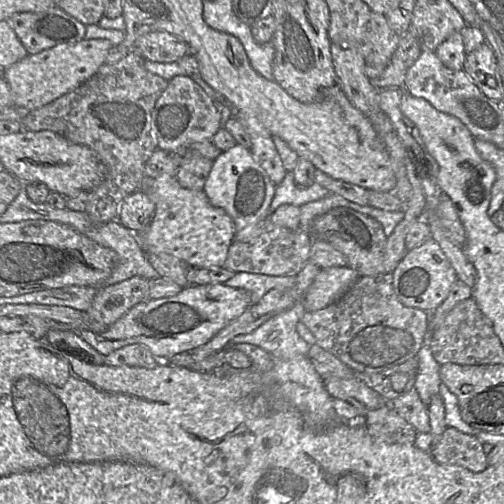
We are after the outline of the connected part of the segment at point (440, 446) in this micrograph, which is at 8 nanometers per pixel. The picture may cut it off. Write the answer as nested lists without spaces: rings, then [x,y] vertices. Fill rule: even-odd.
[[[447,427],[438,438],[434,437],[429,453],[438,463],[458,465],[474,473],[482,472],[489,466],[479,440],[451,427]]]

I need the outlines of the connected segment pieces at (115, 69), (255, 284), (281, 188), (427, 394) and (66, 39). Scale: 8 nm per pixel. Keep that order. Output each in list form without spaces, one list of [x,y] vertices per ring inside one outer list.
[[[133,49],[113,64],[104,63],[92,77],[73,91],[40,108],[25,112],[21,118],[23,129],[53,131],[75,144],[89,147],[104,164],[106,178],[89,192],[90,201],[85,211],[94,225],[117,220],[121,203],[127,196],[140,190],[145,177],[145,164],[153,152],[159,149],[151,127],[151,115],[156,101],[167,88],[168,81],[148,71],[144,60],[138,51]]]
[[[237,272],[225,284],[249,292],[251,304],[257,303],[271,289],[290,289],[295,285],[295,276],[272,276],[258,273]]]
[[[287,172],[282,182],[276,186],[270,212],[283,204],[300,207],[308,202],[319,200],[328,194],[330,194],[330,191],[317,182],[308,187],[297,185],[293,173]]]
[[[423,345],[416,355],[418,362],[414,373],[414,387],[422,402],[428,406],[431,399],[439,394],[441,365],[434,359],[429,345]]]
[[[56,5],[42,12],[17,12],[8,21],[28,54],[85,39],[86,25]]]

